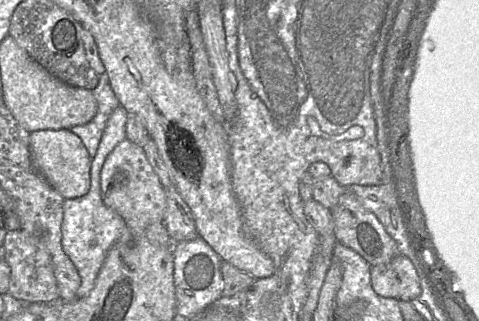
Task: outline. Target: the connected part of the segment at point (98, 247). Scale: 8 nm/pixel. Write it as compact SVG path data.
M121 106L111 114L96 155L92 158L89 191L80 198L66 199L64 202L62 248L75 266L80 277L80 286L76 300L85 298L91 292L107 253L114 244L131 231L125 221L104 204L100 187L100 175L103 164L112 150L126 139L125 128L129 115Z

